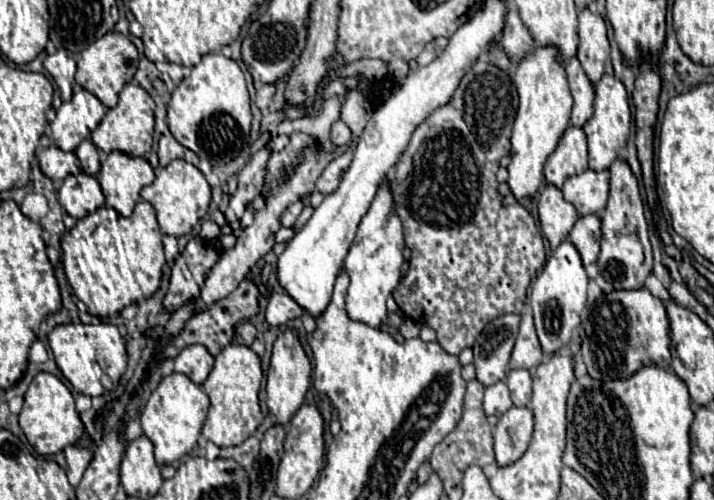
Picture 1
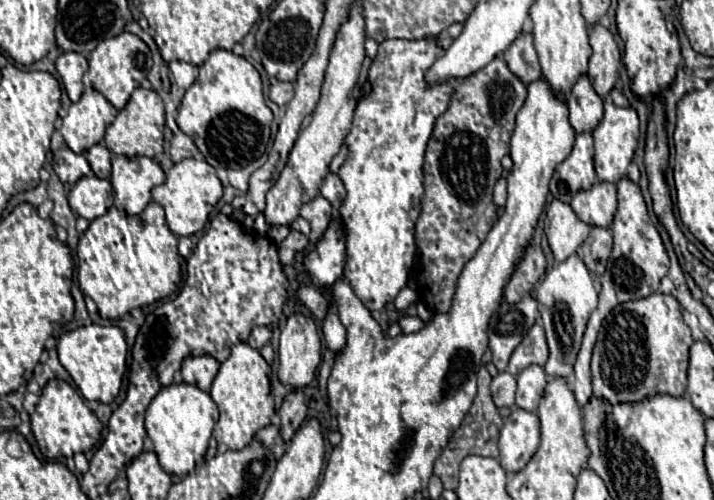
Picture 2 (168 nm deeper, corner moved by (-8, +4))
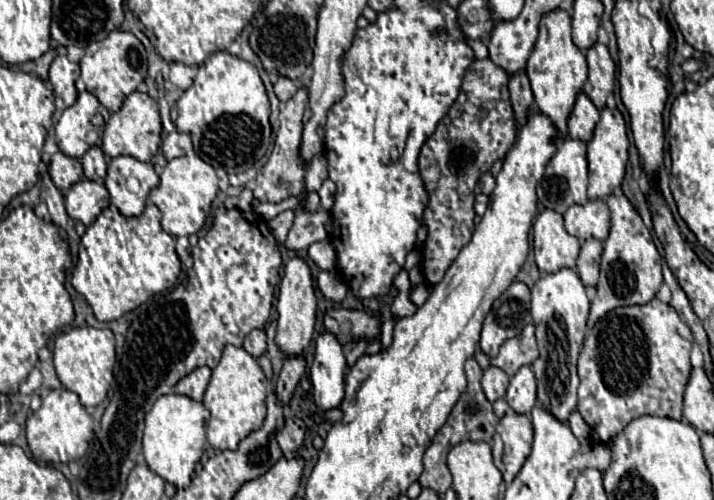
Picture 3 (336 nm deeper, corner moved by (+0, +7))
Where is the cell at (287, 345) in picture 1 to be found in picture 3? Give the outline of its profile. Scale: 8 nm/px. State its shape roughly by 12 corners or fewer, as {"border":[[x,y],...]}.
{"border":[[293,256],[279,284],[277,344],[303,354],[315,332],[309,264]]}

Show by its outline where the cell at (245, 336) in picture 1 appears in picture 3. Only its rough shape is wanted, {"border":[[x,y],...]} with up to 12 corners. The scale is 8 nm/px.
{"border":[[265,332],[247,334],[243,348],[253,358],[267,350]]}

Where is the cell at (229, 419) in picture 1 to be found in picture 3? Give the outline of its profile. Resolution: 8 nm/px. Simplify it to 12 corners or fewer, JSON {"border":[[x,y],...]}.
{"border":[[227,346],[203,398],[209,444],[235,450],[265,420],[267,378]]}

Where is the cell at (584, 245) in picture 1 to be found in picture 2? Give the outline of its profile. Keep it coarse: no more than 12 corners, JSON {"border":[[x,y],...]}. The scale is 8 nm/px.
{"border":[[591,227],[581,257],[591,273],[601,275],[611,255],[609,229]]}

